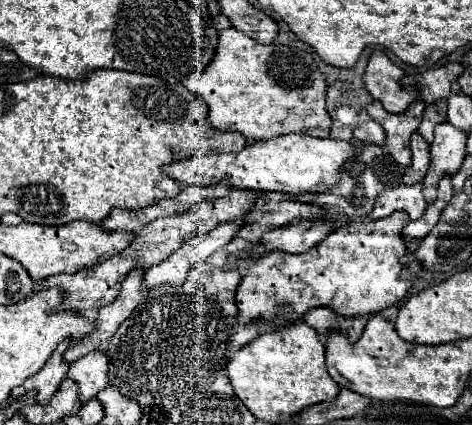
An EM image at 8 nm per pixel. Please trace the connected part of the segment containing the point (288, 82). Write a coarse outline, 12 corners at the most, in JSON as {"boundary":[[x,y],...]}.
{"boundary":[[220,31],[184,81],[246,139],[328,131],[310,53]]}

